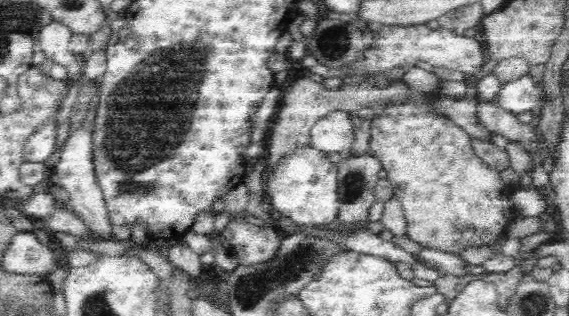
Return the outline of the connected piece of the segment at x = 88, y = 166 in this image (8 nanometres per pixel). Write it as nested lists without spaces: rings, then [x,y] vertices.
[[[83,119],[81,124],[70,132],[62,146],[58,163],[52,168],[49,180],[52,184],[67,189],[74,214],[86,223],[89,231],[93,232],[98,238],[107,240],[113,235],[106,201],[93,162],[93,123],[91,120]]]

